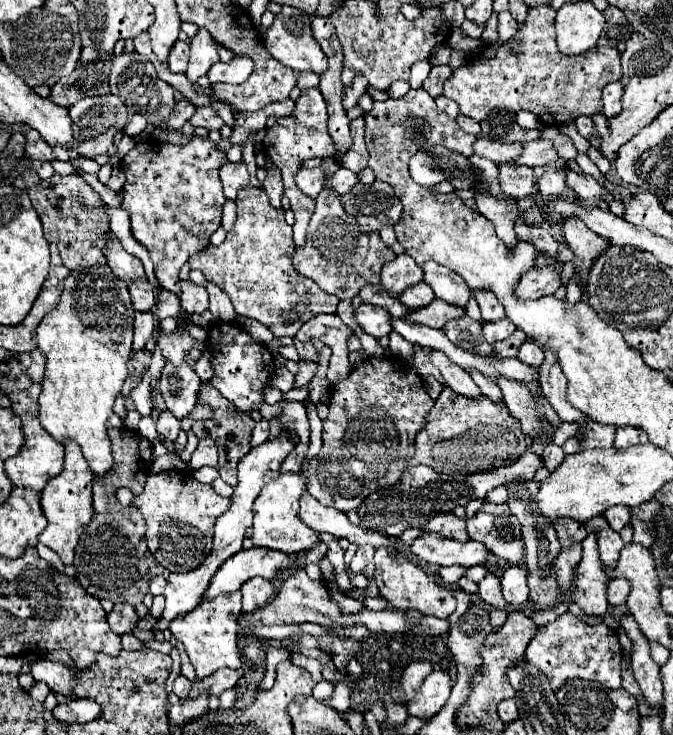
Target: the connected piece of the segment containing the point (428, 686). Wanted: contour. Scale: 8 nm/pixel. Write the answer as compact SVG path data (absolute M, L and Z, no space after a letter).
M436 670L426 676L424 684L416 692L412 704L408 704L408 712L420 718L432 718L448 700L450 694L450 676L444 670Z

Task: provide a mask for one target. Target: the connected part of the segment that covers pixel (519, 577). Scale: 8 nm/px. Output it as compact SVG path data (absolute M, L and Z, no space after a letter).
M510 566L504 570L502 576L502 592L506 602L516 608L528 600L528 586L526 586L526 570L520 566Z

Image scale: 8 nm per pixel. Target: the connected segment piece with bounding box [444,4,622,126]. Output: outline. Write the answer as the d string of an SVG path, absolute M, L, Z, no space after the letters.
M548 4L528 8L528 16L526 16L524 24L518 28L514 38L510 38L508 42L498 46L496 56L492 56L492 58L472 56L472 58L468 58L470 62L452 70L452 78L448 78L448 82L444 84L444 96L448 96L450 100L454 100L458 104L458 112L462 116L474 118L476 122L482 122L490 110L498 110L498 108L504 108L510 112L528 110L528 112L536 114L536 118L540 120L542 126L560 126L582 114L586 114L586 116L600 114L602 112L602 100L600 100L602 88L608 82L614 82L622 76L620 52L616 48L596 46L580 56L562 54L554 44L554 18L556 18L556 10Z

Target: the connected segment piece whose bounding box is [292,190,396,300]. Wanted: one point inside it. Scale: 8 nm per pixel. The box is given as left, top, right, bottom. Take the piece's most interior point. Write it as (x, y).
(340, 258)

